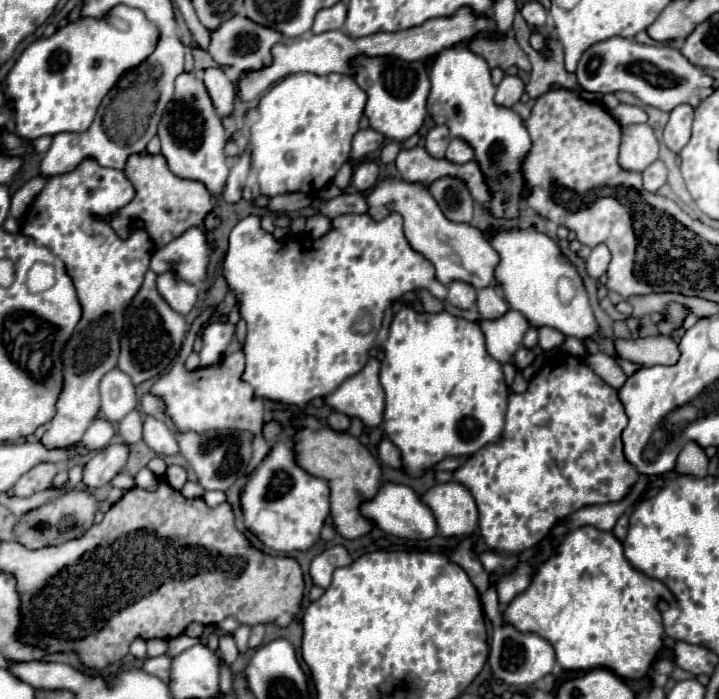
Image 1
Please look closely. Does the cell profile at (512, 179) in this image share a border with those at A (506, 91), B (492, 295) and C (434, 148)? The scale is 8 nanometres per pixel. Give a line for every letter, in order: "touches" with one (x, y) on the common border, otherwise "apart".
A: touches (496, 102)
B: apart
C: touches (446, 127)

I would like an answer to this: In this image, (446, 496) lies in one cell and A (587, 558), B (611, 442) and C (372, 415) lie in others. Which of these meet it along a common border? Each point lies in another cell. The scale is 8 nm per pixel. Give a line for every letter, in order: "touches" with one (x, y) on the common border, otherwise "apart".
A: apart
B: touches (474, 501)
C: apart

